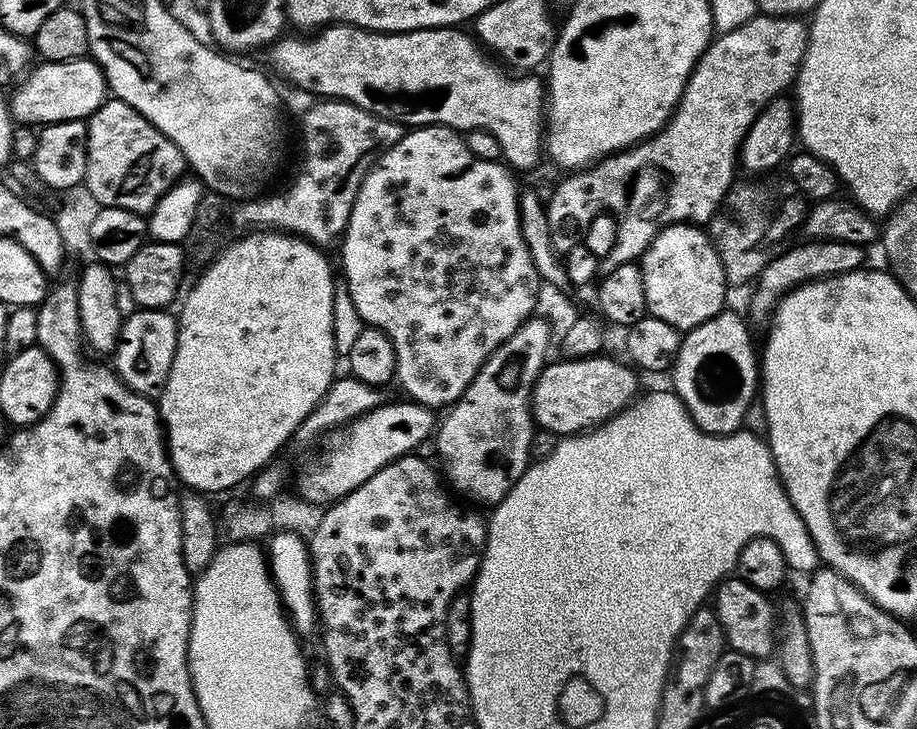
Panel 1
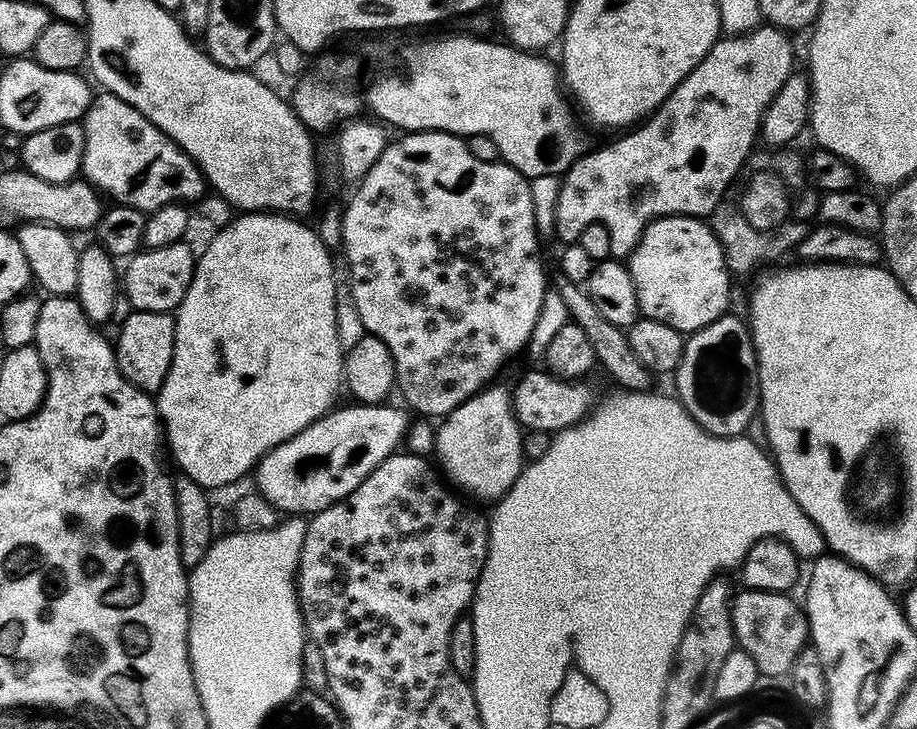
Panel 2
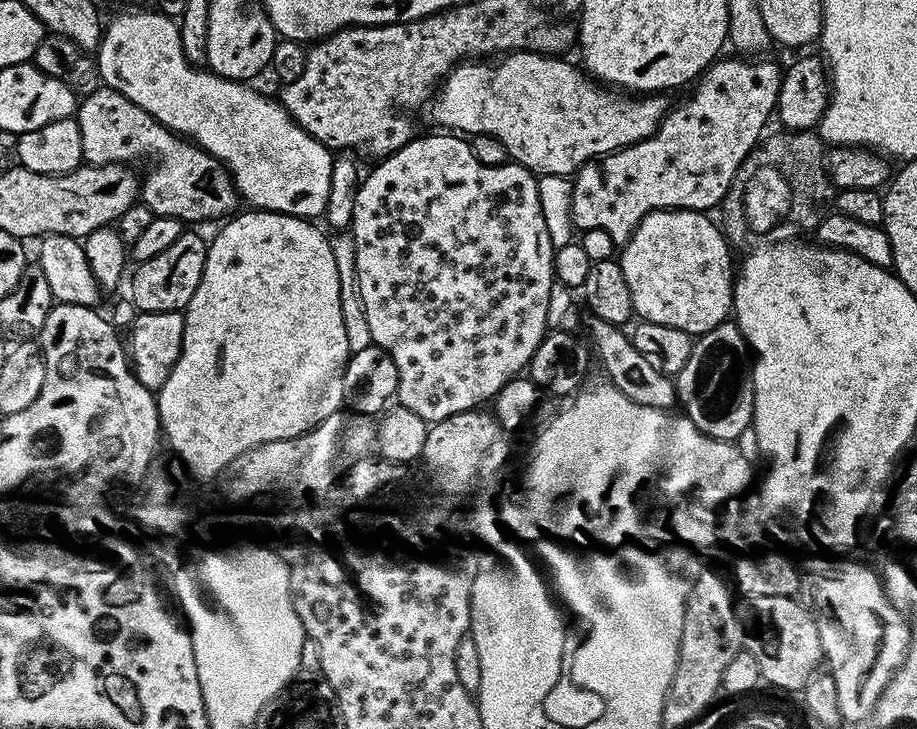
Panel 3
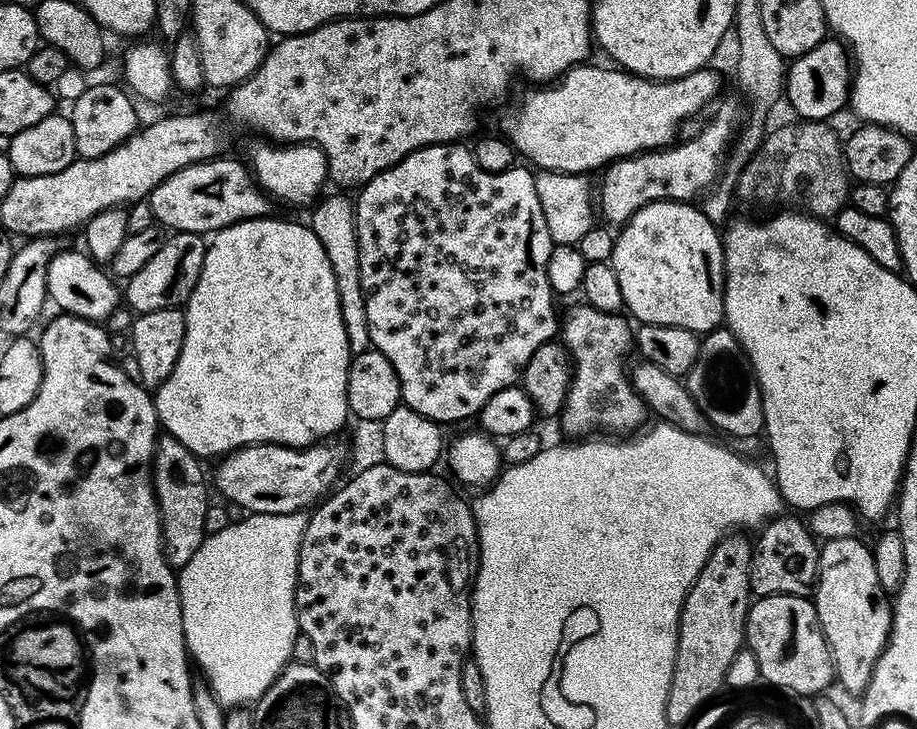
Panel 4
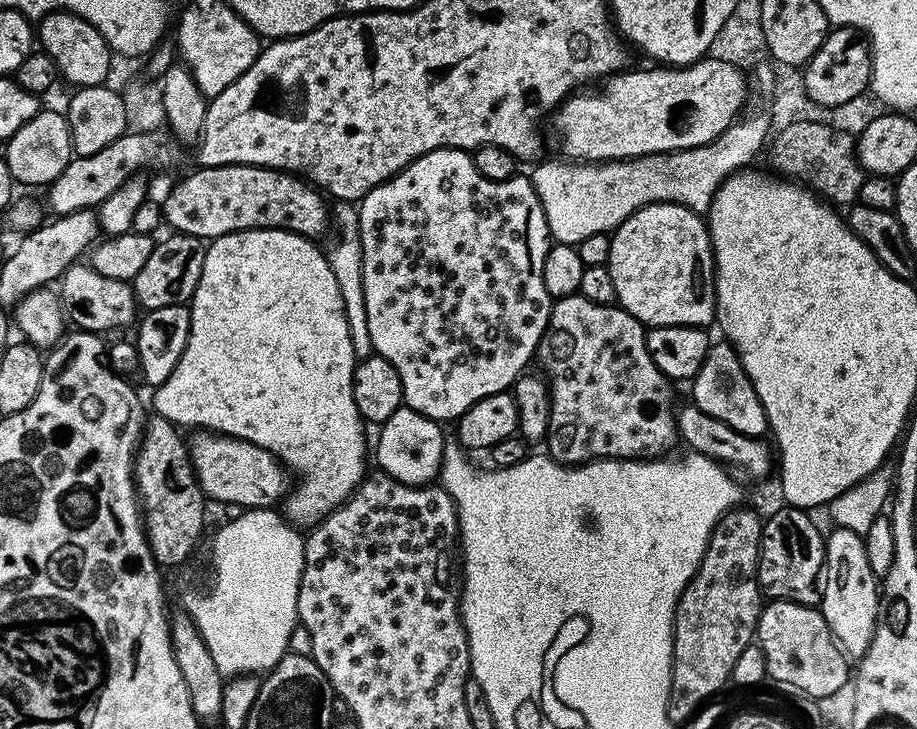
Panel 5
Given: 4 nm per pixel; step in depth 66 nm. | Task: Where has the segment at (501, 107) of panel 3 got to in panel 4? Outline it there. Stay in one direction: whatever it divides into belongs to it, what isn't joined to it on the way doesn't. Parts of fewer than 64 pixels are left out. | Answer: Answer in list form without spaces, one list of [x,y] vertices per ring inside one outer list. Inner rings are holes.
[[[592,62],[578,64],[555,82],[533,87],[536,88],[533,92],[525,94],[524,101],[508,120],[506,139],[523,159],[525,156],[529,160],[529,165],[537,164],[537,169],[545,172],[588,174],[591,168],[603,169],[613,160],[667,148],[679,137],[676,135],[680,127],[694,119],[703,108],[710,107],[712,99],[720,92],[721,73],[708,66],[677,80],[647,80],[616,66],[607,67],[595,68]]]

